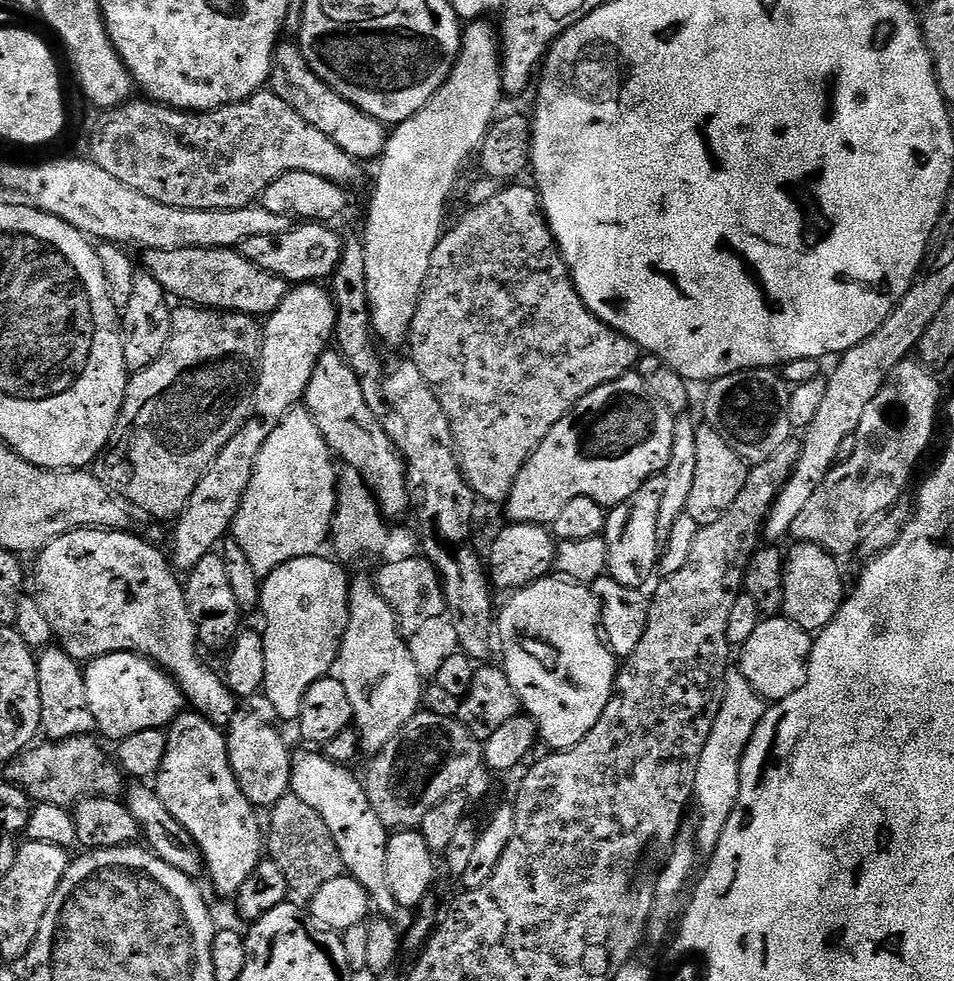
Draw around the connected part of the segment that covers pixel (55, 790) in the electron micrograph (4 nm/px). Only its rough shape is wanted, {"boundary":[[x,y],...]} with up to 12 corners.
{"boundary":[[89,734],[29,746],[3,779],[66,809],[117,799],[125,773]]}

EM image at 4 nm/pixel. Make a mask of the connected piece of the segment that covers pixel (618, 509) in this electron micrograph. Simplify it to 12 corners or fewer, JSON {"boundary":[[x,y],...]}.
{"boundary":[[663,474],[608,513],[607,575],[643,589],[658,572]]}

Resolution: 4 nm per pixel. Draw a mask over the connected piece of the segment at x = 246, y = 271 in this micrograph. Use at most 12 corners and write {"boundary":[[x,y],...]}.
{"boundary":[[149,248],[169,297],[267,318],[288,281],[230,248]]}

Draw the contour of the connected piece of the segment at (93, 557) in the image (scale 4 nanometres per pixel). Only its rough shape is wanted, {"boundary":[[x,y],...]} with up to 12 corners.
{"boundary":[[128,530],[38,554],[36,601],[77,662],[132,652],[210,723],[238,697],[204,665],[181,577]]}

